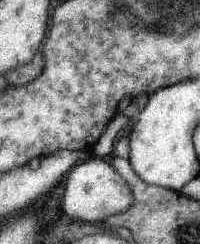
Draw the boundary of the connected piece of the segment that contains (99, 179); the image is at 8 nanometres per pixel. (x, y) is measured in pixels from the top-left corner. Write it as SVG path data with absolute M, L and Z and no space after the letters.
M92 156L82 160L68 171L61 196L65 218L101 227L104 219L126 211L131 204L132 194L127 181L102 157Z

